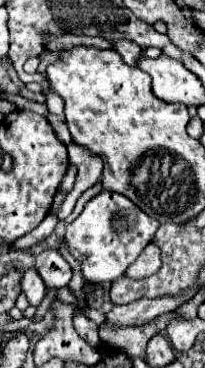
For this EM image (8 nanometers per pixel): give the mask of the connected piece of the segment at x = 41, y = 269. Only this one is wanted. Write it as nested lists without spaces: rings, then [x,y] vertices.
[[[55,250],[41,252],[35,258],[35,268],[37,268],[39,276],[43,278],[43,282],[47,284],[47,288],[51,288],[51,286],[61,288],[61,286],[67,286],[71,280],[71,266]]]

